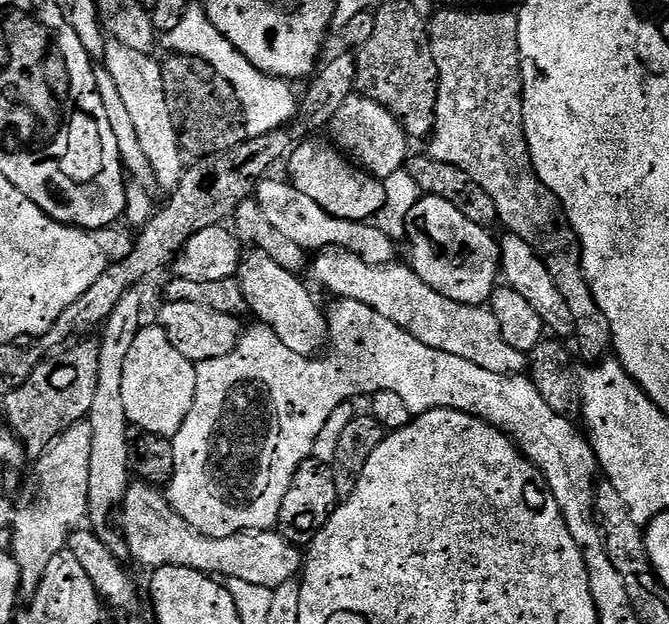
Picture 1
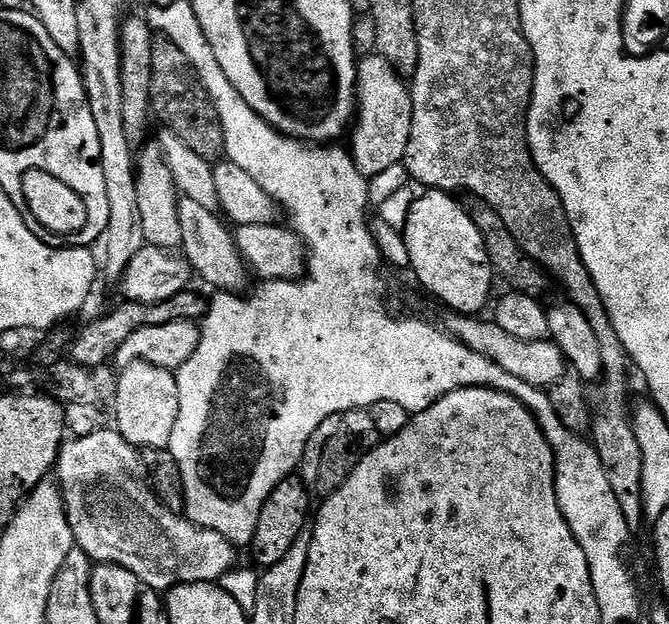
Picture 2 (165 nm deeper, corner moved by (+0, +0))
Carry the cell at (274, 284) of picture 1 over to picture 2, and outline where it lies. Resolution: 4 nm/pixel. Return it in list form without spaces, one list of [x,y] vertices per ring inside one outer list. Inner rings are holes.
[[[185,199],[180,201],[178,218],[182,222],[182,254],[192,265],[193,273],[199,279],[201,276],[206,283],[213,284],[213,289],[239,293],[243,289],[240,287],[250,277],[250,272],[244,259],[240,257],[236,237],[230,231],[229,225],[216,212],[206,210],[206,206]]]

